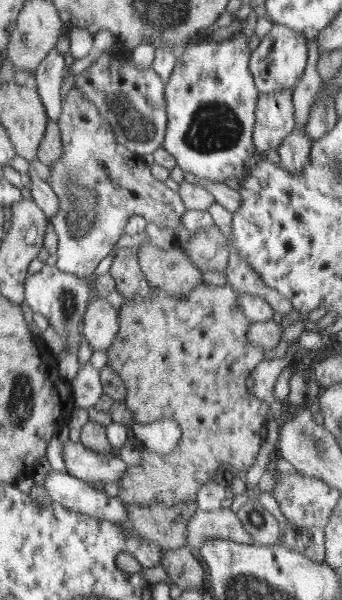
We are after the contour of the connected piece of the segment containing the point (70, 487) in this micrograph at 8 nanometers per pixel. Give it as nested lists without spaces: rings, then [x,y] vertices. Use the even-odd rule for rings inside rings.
[[[52,470],[44,486],[52,502],[67,510],[117,523],[127,518],[127,503],[119,497],[109,497],[102,485],[75,478],[66,471]]]

